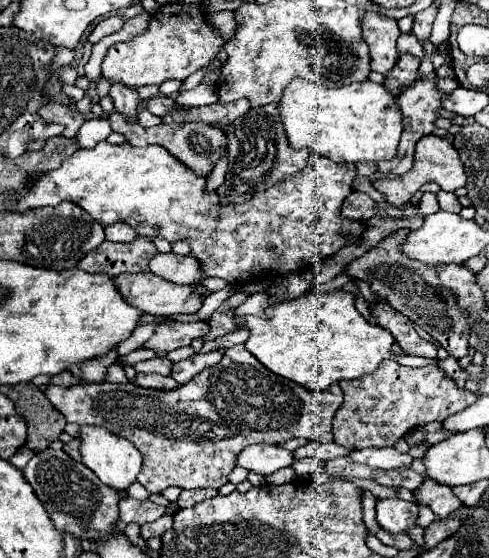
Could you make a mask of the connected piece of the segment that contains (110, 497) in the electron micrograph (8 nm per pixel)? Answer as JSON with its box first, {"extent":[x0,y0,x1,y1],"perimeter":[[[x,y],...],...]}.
{"extent":[24,449,120,541],"perimeter":[[[46,449],[36,453],[24,467],[24,477],[32,485],[38,499],[44,503],[58,531],[70,533],[78,539],[98,541],[116,527],[120,501],[116,491],[108,489],[88,467],[74,461],[64,451]]]}

